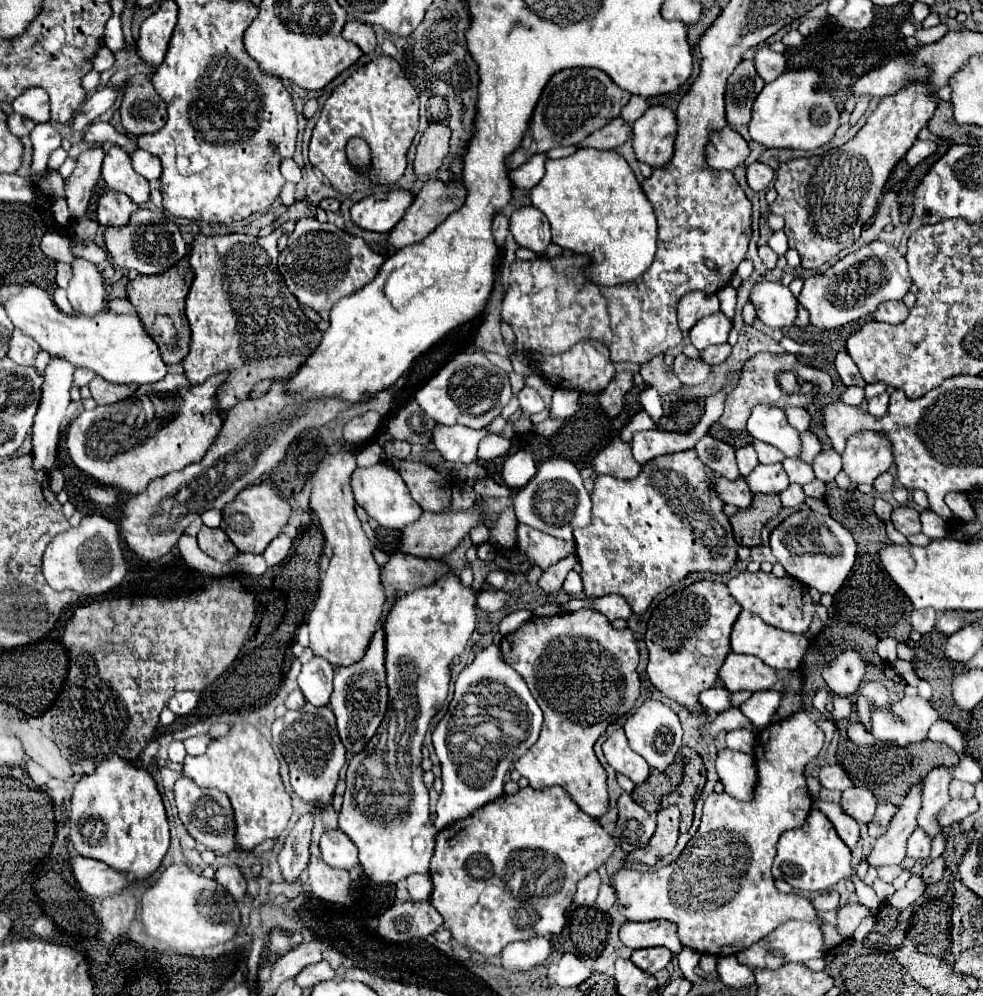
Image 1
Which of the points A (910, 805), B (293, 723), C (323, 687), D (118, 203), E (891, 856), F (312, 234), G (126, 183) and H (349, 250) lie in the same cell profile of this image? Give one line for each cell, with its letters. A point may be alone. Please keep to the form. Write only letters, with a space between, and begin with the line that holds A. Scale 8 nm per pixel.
A E
B
C
D
F H
G

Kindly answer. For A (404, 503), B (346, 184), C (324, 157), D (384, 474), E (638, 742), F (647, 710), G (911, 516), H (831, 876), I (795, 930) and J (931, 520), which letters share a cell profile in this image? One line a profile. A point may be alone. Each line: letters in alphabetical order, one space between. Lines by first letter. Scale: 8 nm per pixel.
A D
B C
E F
G
H
I
J

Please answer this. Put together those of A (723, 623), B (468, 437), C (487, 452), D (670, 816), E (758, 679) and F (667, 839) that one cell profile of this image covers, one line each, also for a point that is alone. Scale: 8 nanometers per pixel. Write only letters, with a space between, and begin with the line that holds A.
A
B
C
D F
E

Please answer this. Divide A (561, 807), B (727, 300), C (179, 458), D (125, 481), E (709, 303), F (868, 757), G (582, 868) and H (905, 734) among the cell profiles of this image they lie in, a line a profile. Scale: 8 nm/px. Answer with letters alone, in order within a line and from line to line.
A G
B
C D
E
F
H

